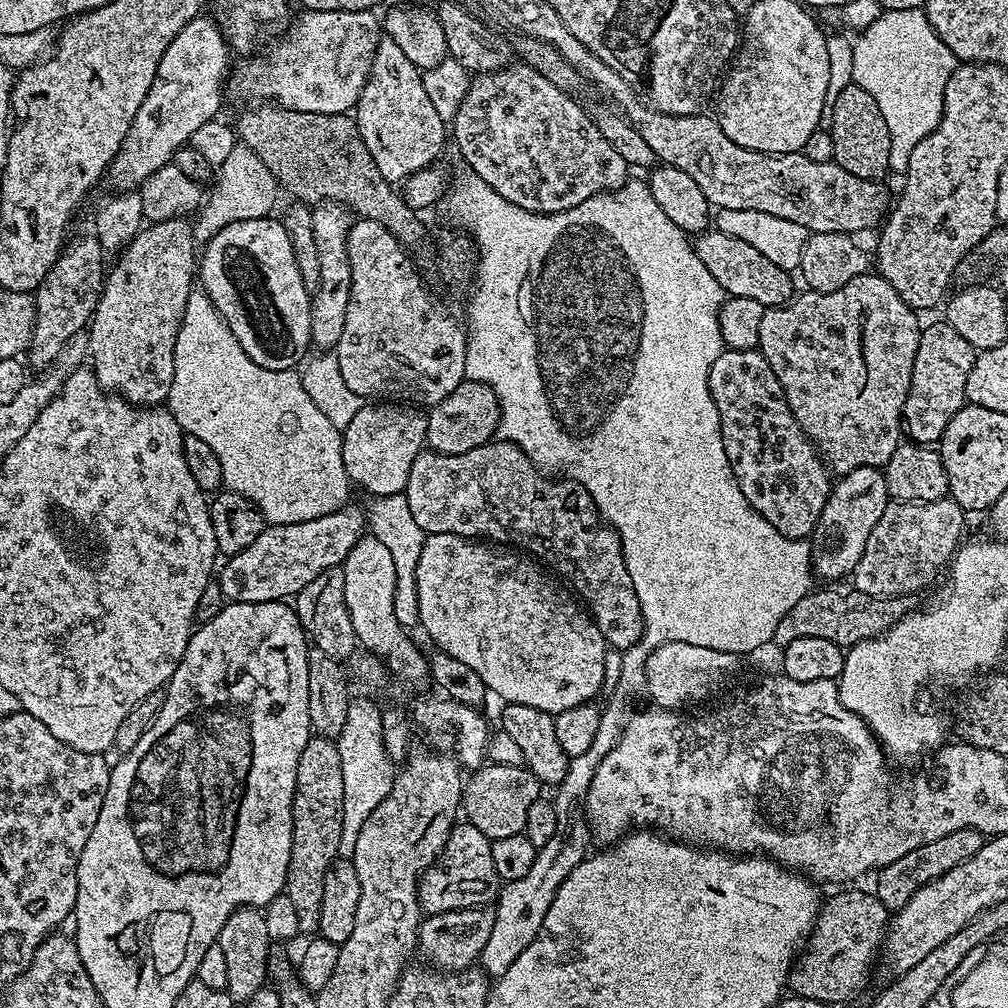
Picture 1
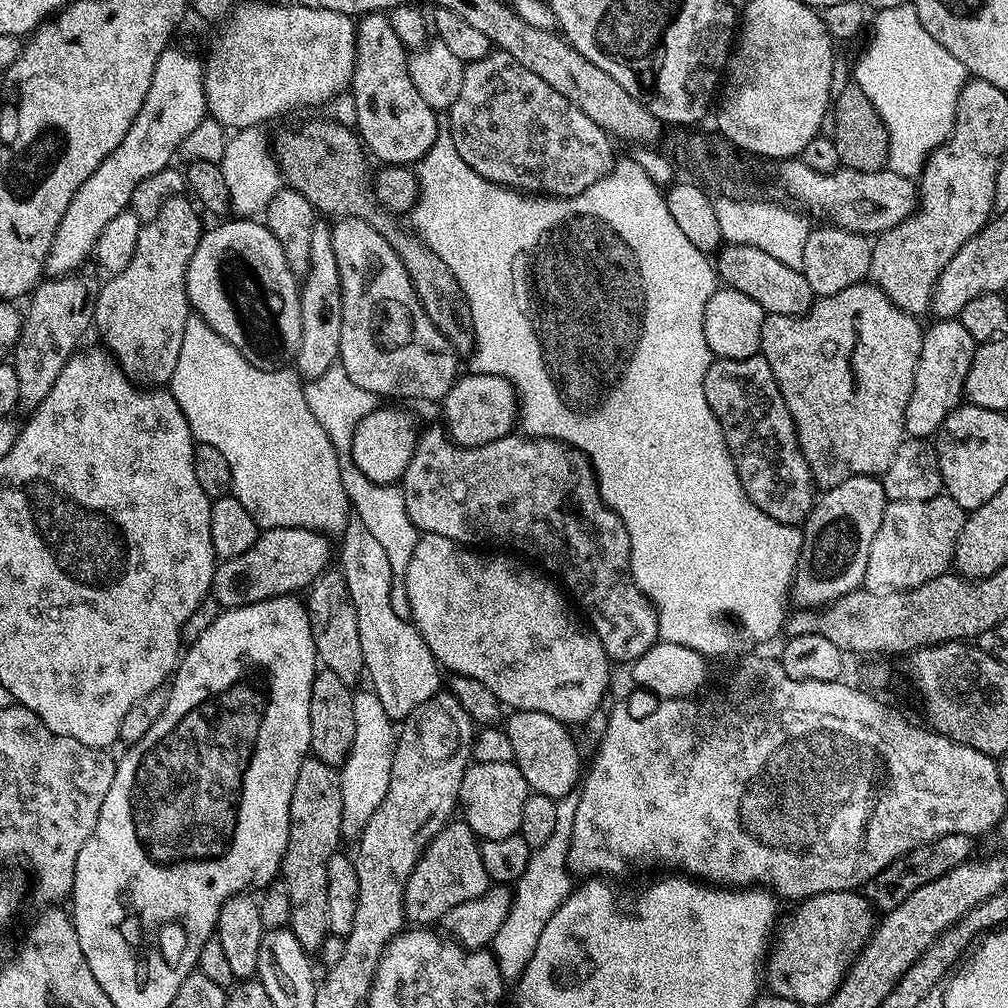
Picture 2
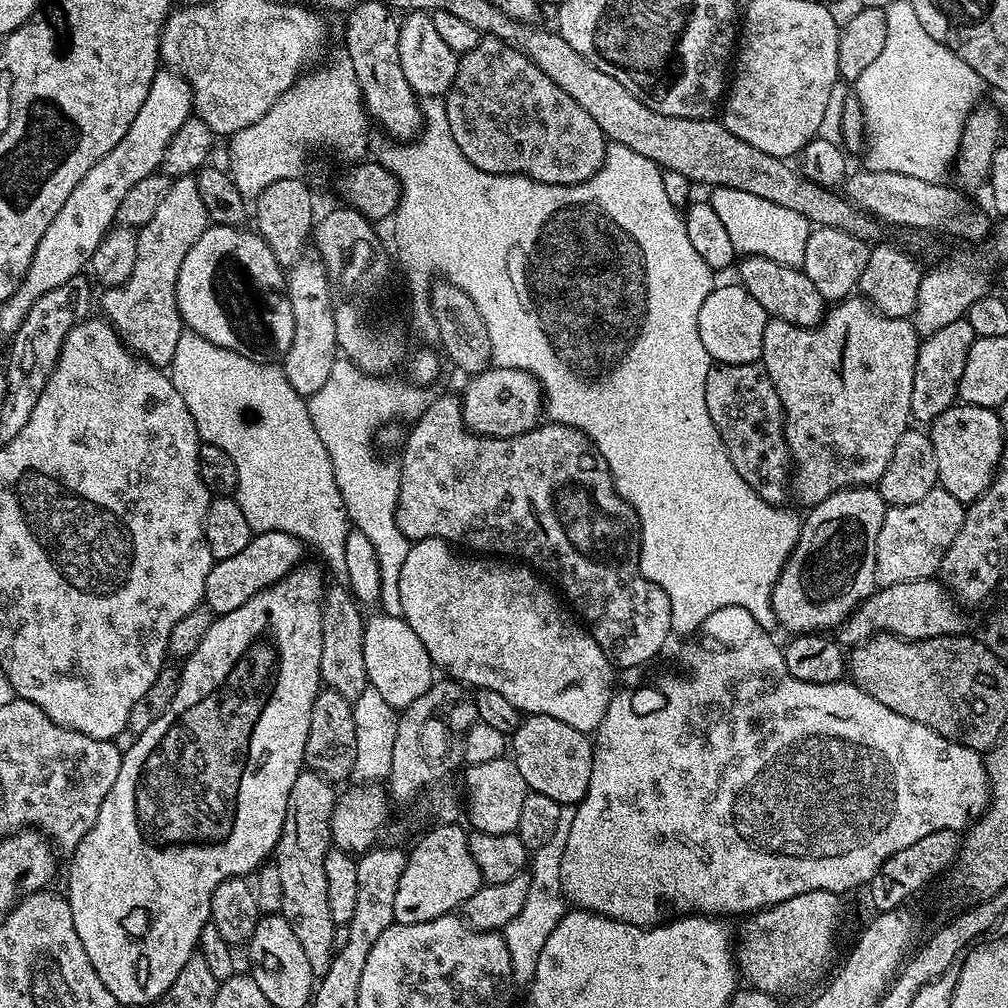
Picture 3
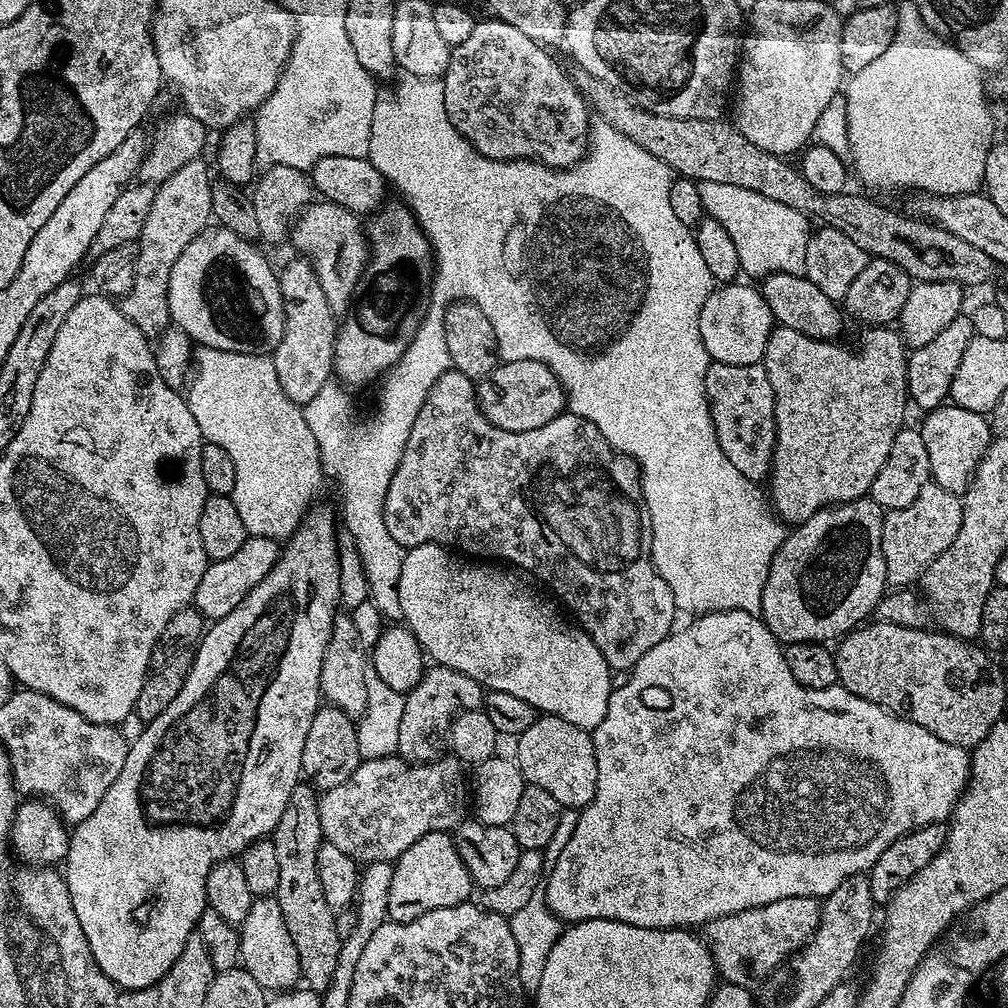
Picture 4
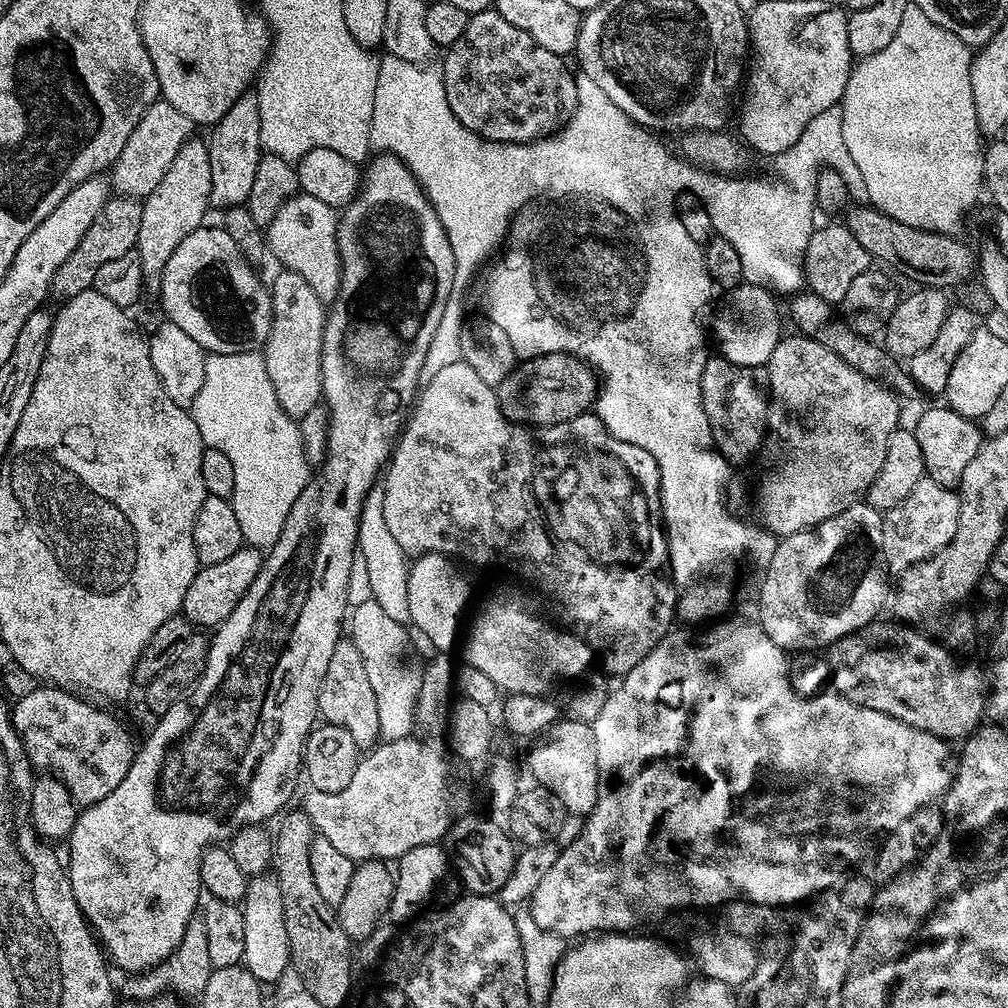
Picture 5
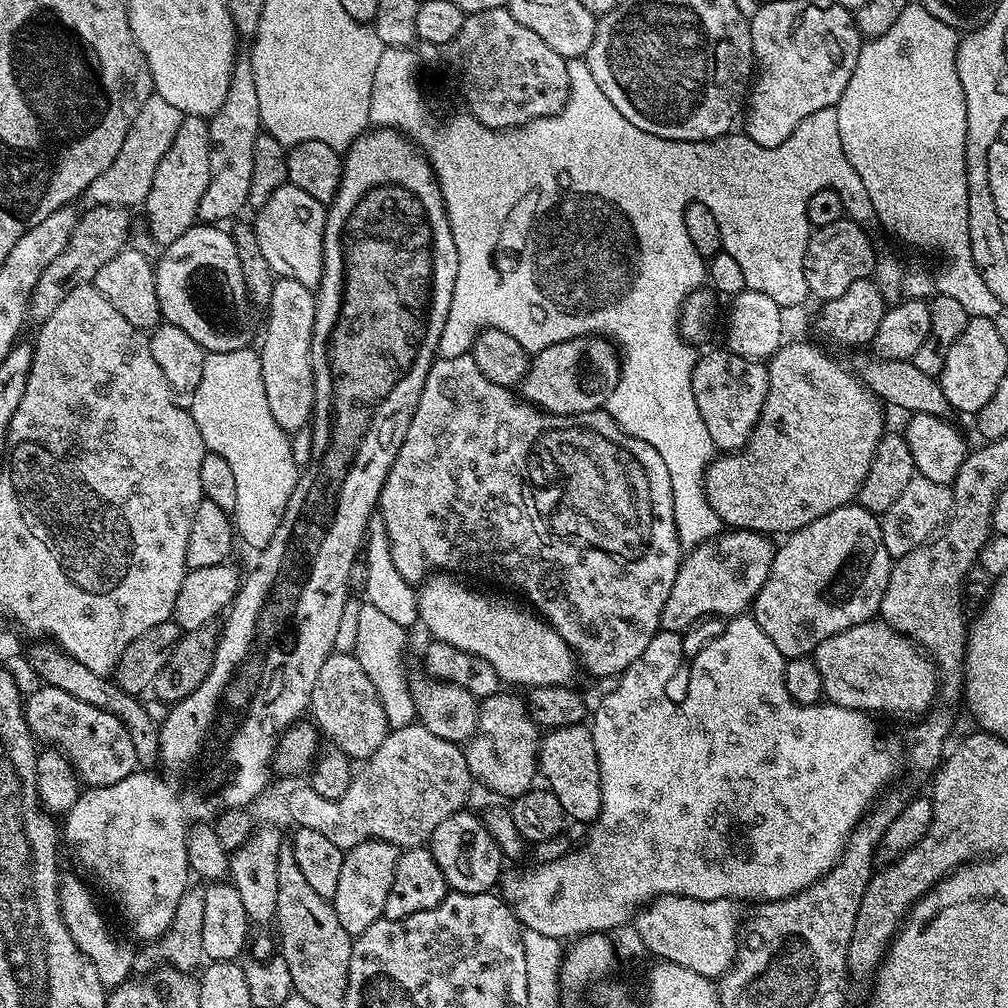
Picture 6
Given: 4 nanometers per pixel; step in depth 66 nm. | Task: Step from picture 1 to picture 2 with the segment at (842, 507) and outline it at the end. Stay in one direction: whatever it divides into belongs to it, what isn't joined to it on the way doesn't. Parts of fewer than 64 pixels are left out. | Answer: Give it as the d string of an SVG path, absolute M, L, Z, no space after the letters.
M851 476L841 484L831 485L824 497L813 503L808 519L803 521L804 541L801 544L796 573L792 579L790 600L797 609L819 608L829 604L831 600L850 594L864 583L866 566L870 558L870 542L874 542L874 534L878 534L878 526L882 522L884 508L890 503L884 493L883 479L876 476Z

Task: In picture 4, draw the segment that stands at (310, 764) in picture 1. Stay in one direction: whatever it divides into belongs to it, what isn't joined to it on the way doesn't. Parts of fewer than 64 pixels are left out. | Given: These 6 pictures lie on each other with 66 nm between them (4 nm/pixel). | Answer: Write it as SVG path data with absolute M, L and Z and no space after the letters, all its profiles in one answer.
M307 782L297 784L270 838L278 858L278 886L274 895L278 906L282 906L286 930L290 930L290 938L294 938L301 977L309 989L323 992L333 976L342 941L335 929L337 913L326 902L322 882L318 882L318 850L324 840L319 805L317 789Z

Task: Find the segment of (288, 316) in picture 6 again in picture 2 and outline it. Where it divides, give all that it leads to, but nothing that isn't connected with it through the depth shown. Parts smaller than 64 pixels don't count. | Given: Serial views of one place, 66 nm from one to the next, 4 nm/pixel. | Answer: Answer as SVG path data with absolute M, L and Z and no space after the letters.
M313 239L310 244L310 266L300 284L302 310L302 342L294 361L301 377L320 376L340 358L342 342L342 282L338 274L338 258L334 258L331 239Z

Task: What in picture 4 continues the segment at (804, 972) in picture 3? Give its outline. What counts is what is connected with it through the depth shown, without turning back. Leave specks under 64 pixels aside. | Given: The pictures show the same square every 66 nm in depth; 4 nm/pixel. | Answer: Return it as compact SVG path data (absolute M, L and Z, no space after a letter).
M799 896L782 898L778 902L750 910L738 910L713 920L707 925L706 940L711 947L719 975L727 983L743 988L751 989L759 985L812 937L820 921L821 911L822 904L817 897Z

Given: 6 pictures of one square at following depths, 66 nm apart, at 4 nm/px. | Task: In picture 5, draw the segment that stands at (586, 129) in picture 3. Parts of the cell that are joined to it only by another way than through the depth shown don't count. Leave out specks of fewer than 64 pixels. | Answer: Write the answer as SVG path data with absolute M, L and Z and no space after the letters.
M495 10L471 13L462 38L447 45L445 52L448 53L442 71L446 102L450 102L454 118L482 138L503 144L525 144L527 140L560 131L578 106L576 76L564 65L565 57L540 46L530 34L506 22Z

